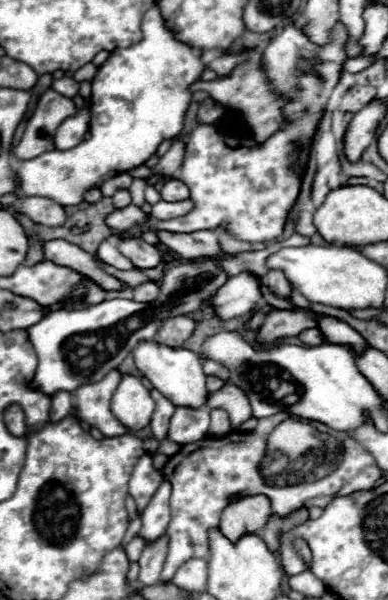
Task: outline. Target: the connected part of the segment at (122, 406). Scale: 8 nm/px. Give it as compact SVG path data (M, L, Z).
M123 375L121 383L111 399L113 415L131 431L143 429L151 413L155 411L155 401L149 397L149 389L135 375Z

